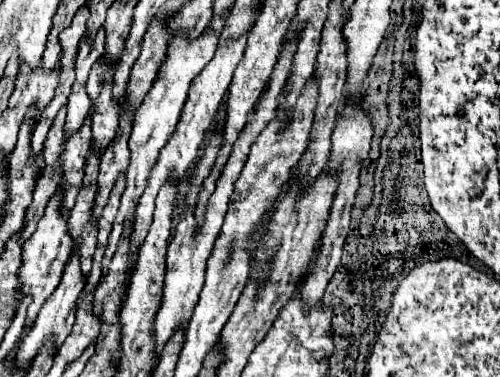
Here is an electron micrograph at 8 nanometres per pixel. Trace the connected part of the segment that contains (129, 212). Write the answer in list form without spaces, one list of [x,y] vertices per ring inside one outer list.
[[[215,20],[213,22],[213,32],[201,34],[201,38],[197,38],[193,42],[187,42],[185,34],[179,34],[177,38],[173,38],[173,42],[169,44],[169,52],[167,52],[167,58],[165,58],[163,66],[161,66],[161,72],[159,72],[157,80],[153,82],[151,90],[147,92],[145,100],[141,102],[141,106],[135,112],[133,130],[131,130],[131,136],[129,136],[131,158],[129,158],[129,166],[127,166],[127,172],[125,172],[125,178],[127,178],[125,180],[125,192],[121,196],[119,214],[115,218],[115,224],[113,224],[113,230],[111,230],[111,236],[109,236],[109,244],[105,248],[105,256],[103,256],[103,276],[109,270],[109,262],[111,262],[115,250],[117,250],[121,238],[123,238],[125,226],[135,220],[137,198],[141,198],[141,194],[145,192],[145,186],[147,186],[151,168],[157,164],[157,158],[159,158],[165,142],[169,142],[169,138],[173,134],[173,128],[177,126],[177,122],[181,118],[181,110],[183,110],[183,104],[185,104],[185,98],[187,98],[187,92],[189,92],[189,86],[191,86],[193,78],[209,64],[209,60],[215,54],[217,36],[221,32],[221,26],[223,26],[223,22],[221,20]]]

